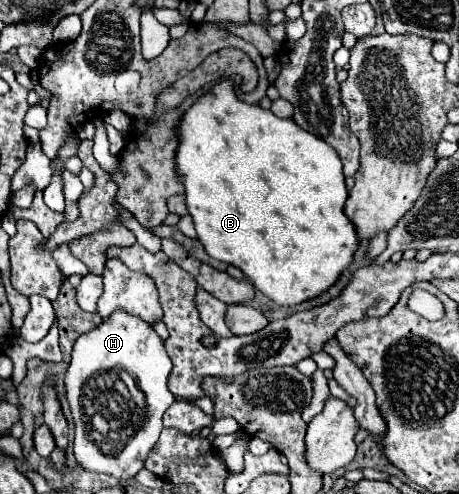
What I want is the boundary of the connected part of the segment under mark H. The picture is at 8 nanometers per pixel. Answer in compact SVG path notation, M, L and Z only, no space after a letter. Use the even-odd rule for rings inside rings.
M121 308L95 330L77 338L65 388L75 418L75 458L79 468L131 478L145 466L145 458L163 430L161 418L175 402L167 388L171 366L165 344L153 326ZM87 422L93 422L89 432Z

